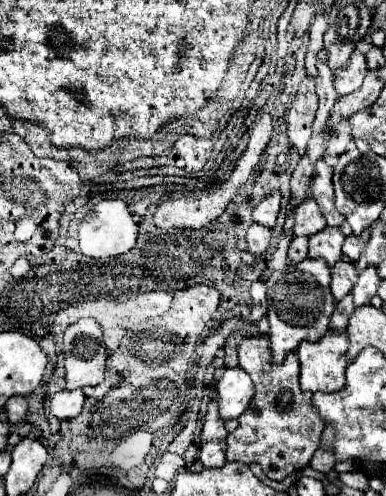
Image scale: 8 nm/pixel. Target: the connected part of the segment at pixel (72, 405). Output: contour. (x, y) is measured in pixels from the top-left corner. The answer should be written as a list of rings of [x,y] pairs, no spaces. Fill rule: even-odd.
[[[80,388],[78,390],[60,390],[50,400],[50,412],[60,420],[70,420],[82,412],[84,402],[86,402],[86,396]]]

